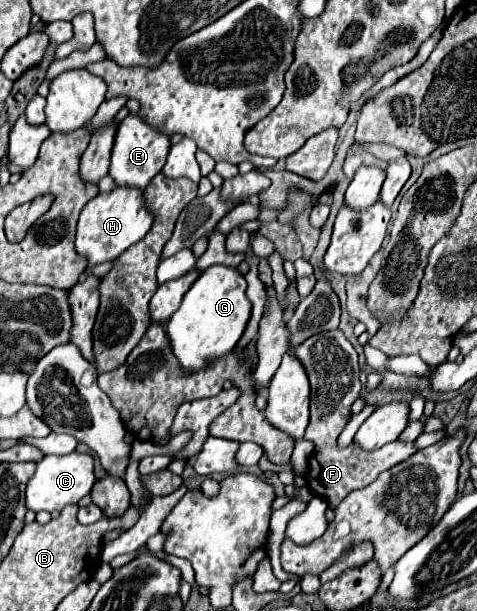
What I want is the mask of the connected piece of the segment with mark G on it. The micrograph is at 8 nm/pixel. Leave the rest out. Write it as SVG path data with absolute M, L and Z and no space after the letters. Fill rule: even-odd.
M214 266L206 272L200 274L200 278L190 286L190 290L184 294L180 308L172 314L172 318L166 324L166 334L170 340L170 348L174 356L178 358L182 370L186 374L200 372L202 368L210 368L210 364L218 362L220 356L228 356L238 340L242 338L246 324L250 320L250 300L246 298L246 280L236 268L226 268L226 266Z

